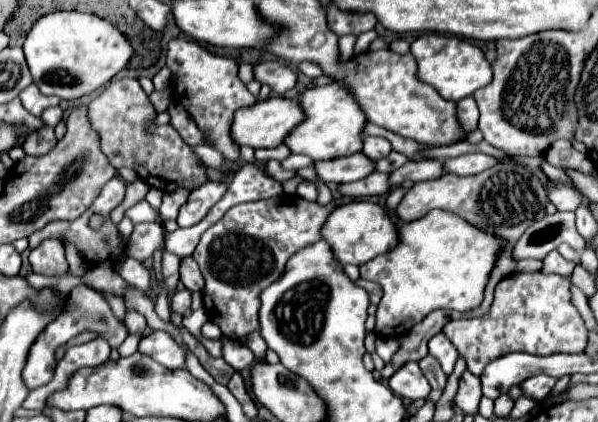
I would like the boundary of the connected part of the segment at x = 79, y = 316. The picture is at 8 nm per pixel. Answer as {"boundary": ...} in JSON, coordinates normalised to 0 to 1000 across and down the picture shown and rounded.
{"boundary":[[[125,678],[119,692],[115,692],[119,711],[115,711],[115,725],[109,739],[102,739],[72,787],[69,796],[59,806],[59,815],[52,820],[52,839],[45,848],[45,863],[38,872],[38,905],[45,910],[48,924],[62,919],[62,915],[72,915],[79,910],[85,896],[89,896],[89,882],[92,882],[92,867],[95,867],[95,853],[92,853],[92,834],[99,820],[112,815],[119,801],[132,796],[135,787],[142,782],[152,782],[152,787],[162,787],[166,801],[179,806],[186,825],[199,825],[202,810],[216,796],[216,782],[212,773],[186,739],[186,725],[179,716],[179,706],[149,682],[149,678]]]}

